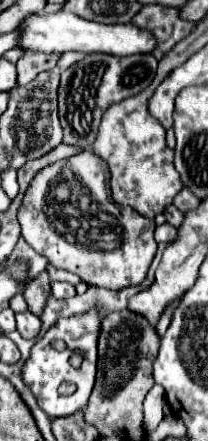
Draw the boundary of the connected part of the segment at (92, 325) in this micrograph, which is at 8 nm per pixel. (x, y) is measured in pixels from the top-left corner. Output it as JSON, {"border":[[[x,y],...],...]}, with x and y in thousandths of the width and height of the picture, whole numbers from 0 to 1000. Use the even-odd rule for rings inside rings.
{"border":[[[438,707],[438,717],[351,717],[341,726],[284,721],[264,744],[236,744],[236,753],[197,771],[168,776],[168,785],[149,794],[149,812],[111,830],[111,862],[139,871],[168,902],[188,907],[188,921],[236,943],[255,943],[255,948],[341,943],[418,921],[418,907],[438,898],[447,866],[457,866],[457,830],[466,830],[457,771],[476,762],[476,735],[486,735],[486,726],[476,726],[476,717],[457,717],[457,707]],[[351,803],[399,807],[399,821],[380,834],[351,834],[332,825],[332,812]],[[293,866],[351,866],[370,875],[370,884],[341,898],[293,898],[274,889]]]}

